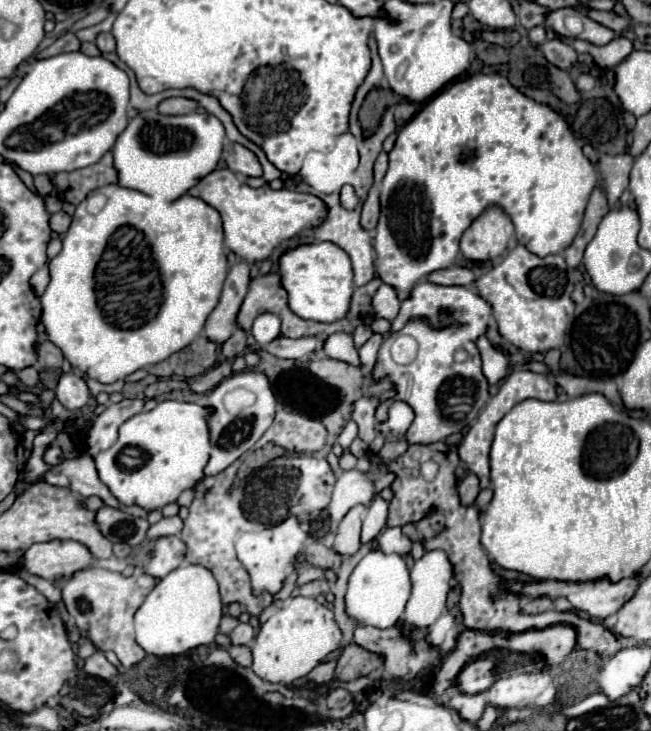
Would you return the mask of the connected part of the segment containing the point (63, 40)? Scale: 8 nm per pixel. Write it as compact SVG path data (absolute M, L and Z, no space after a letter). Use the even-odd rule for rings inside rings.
M65 32L65 34L59 36L49 48L39 50L39 52L35 54L35 58L39 58L39 56L57 56L59 52L73 52L73 50L79 50L79 46L81 46L79 38L77 38L73 32Z

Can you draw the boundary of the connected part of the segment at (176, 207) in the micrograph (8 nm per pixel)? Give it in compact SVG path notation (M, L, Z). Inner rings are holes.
M117 184L103 186L101 192L107 196L107 202L101 208L101 212L89 214L87 212L87 202L81 202L77 206L77 210L73 214L73 222L71 222L71 226L69 226L69 230L63 238L63 250L49 262L51 282L45 290L45 294L41 296L41 306L43 306L41 322L47 330L47 338L55 346L61 348L63 356L71 362L73 368L77 368L79 372L83 372L89 378L95 378L103 384L111 384L111 382L123 380L125 376L133 374L139 368L153 366L153 364L157 364L165 358L169 358L173 352L179 352L181 348L191 344L203 332L203 320L207 320L207 316L211 314L211 308L215 308L215 304L219 302L219 292L223 288L223 280L227 278L229 262L227 262L227 256L225 256L225 250L223 250L221 216L215 208L211 208L203 200L185 194L185 196L181 196L179 200L175 200L171 204L161 204L161 202L153 200L151 196L139 192L139 190L121 188Z

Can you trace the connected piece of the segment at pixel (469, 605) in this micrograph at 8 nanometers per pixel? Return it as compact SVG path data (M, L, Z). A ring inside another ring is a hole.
M443 442L439 444L413 444L409 450L399 456L399 460L389 464L389 470L395 472L395 482L391 484L395 496L389 504L389 522L387 526L403 526L407 522L417 522L429 512L431 506L439 508L439 514L443 514L443 524L445 530L437 534L433 540L425 542L427 550L439 548L445 550L451 564L457 582L461 584L463 590L463 624L465 628L473 630L485 630L485 632L525 632L531 628L547 628L553 626L559 620L559 612L547 610L541 614L525 614L521 612L521 598L515 592L507 590L507 582L491 570L491 558L485 554L481 542L479 542L479 532L481 532L481 522L479 522L479 508L475 504L471 506L461 506L457 490L455 490L455 464L459 464L457 448L451 446L451 458L449 458L449 446ZM435 460L439 464L439 472L435 480L427 482L421 476L421 464Z

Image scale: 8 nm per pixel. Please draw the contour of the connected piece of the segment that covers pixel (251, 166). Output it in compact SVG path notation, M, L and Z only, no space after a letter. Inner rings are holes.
M227 142L223 146L223 160L229 170L239 172L243 176L261 176L263 174L257 156L237 142Z

